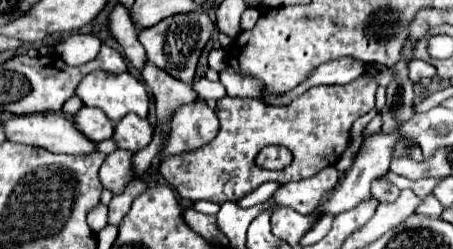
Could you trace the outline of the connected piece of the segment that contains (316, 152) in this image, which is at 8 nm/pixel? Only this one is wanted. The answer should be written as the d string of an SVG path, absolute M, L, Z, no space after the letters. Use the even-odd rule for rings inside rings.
M366 69L362 77L348 85L312 87L284 107L264 105L256 99L224 97L216 105L216 115L220 119L218 135L202 149L164 159L162 177L172 183L182 199L206 199L214 203L238 201L250 191L258 189L258 185L268 181L276 181L282 185L312 177L340 159L340 155L348 147L352 123L360 115L366 115L374 109L374 95L378 89L378 83L372 79L374 73L378 71ZM258 141L264 141L262 147L282 145L290 149L294 155L290 167L284 171L262 171L260 167L256 167L254 159L258 155Z

